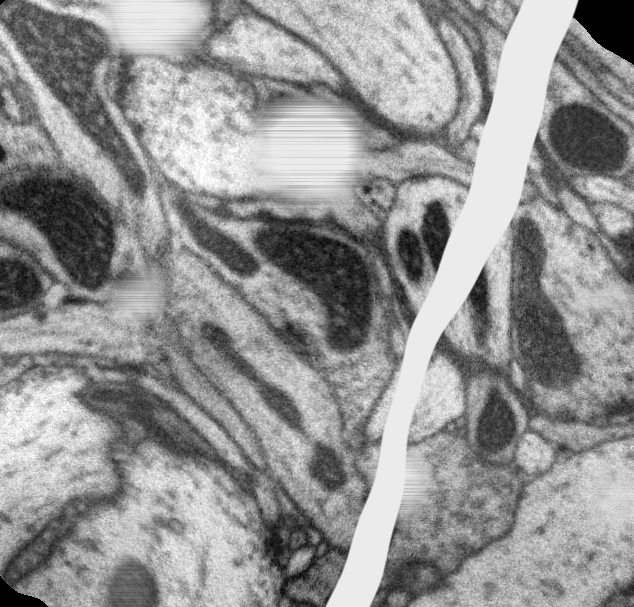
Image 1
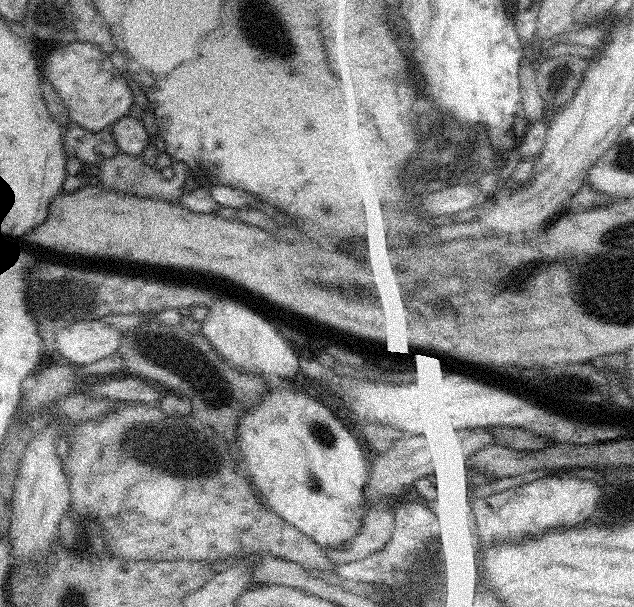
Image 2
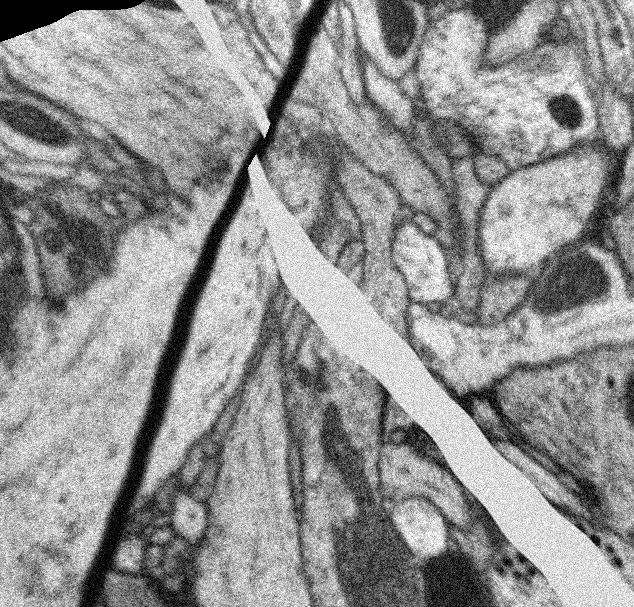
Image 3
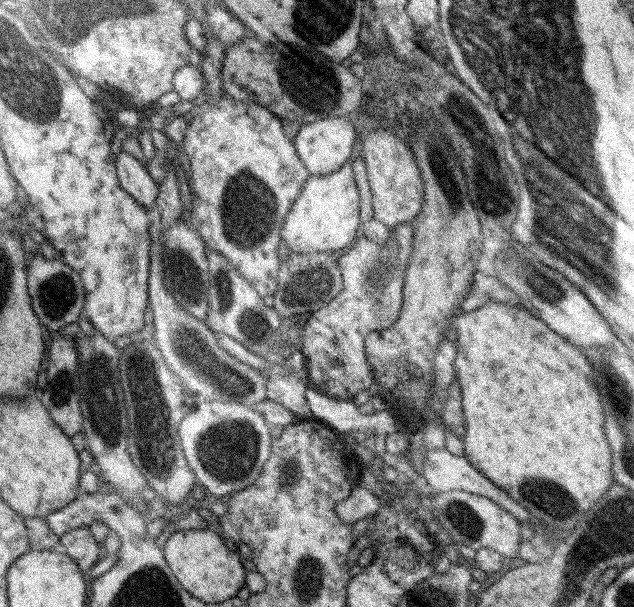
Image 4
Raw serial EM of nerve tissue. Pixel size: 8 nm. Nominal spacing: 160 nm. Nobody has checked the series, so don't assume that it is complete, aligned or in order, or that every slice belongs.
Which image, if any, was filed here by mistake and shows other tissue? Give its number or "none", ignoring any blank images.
4

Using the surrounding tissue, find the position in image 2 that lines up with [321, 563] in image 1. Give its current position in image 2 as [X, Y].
[145, 182]

